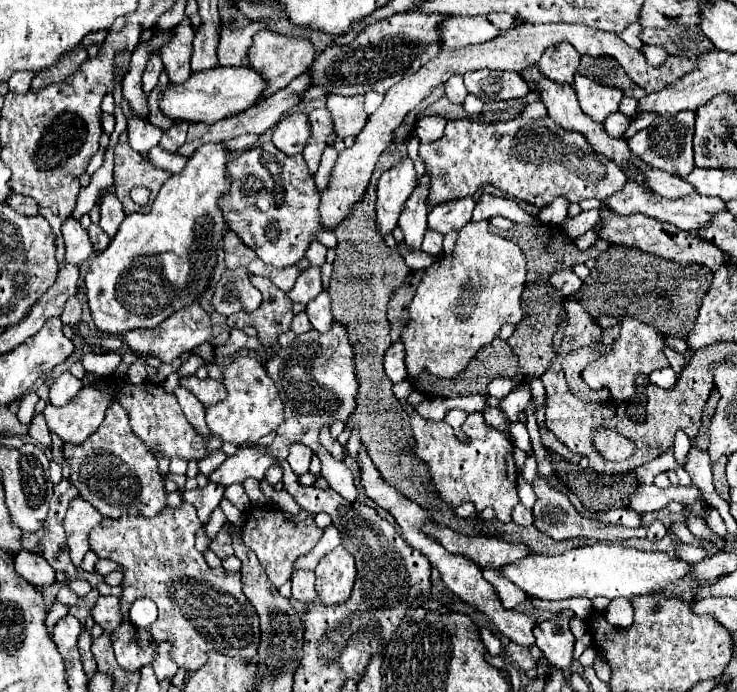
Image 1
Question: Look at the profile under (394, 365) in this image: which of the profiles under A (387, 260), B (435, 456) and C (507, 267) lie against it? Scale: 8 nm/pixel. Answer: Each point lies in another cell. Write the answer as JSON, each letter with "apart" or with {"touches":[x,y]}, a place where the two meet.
{"A":{"touches":[384,367]},"B":"apart","C":{"touches":[404,358]}}

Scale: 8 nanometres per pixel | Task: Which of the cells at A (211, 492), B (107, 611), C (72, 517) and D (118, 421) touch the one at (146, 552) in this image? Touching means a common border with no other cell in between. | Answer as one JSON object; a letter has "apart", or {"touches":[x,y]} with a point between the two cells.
{"A":{"touches":[195,510]},"B":{"touches":[121,616]},"C":{"touches":[90,531]},"D":{"touches":[135,514]}}

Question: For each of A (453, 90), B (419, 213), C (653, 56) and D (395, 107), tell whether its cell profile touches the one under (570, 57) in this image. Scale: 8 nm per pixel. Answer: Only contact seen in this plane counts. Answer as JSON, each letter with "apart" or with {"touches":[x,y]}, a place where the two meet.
{"A":"apart","B":"apart","C":"apart","D":{"touches":[558,43]}}

